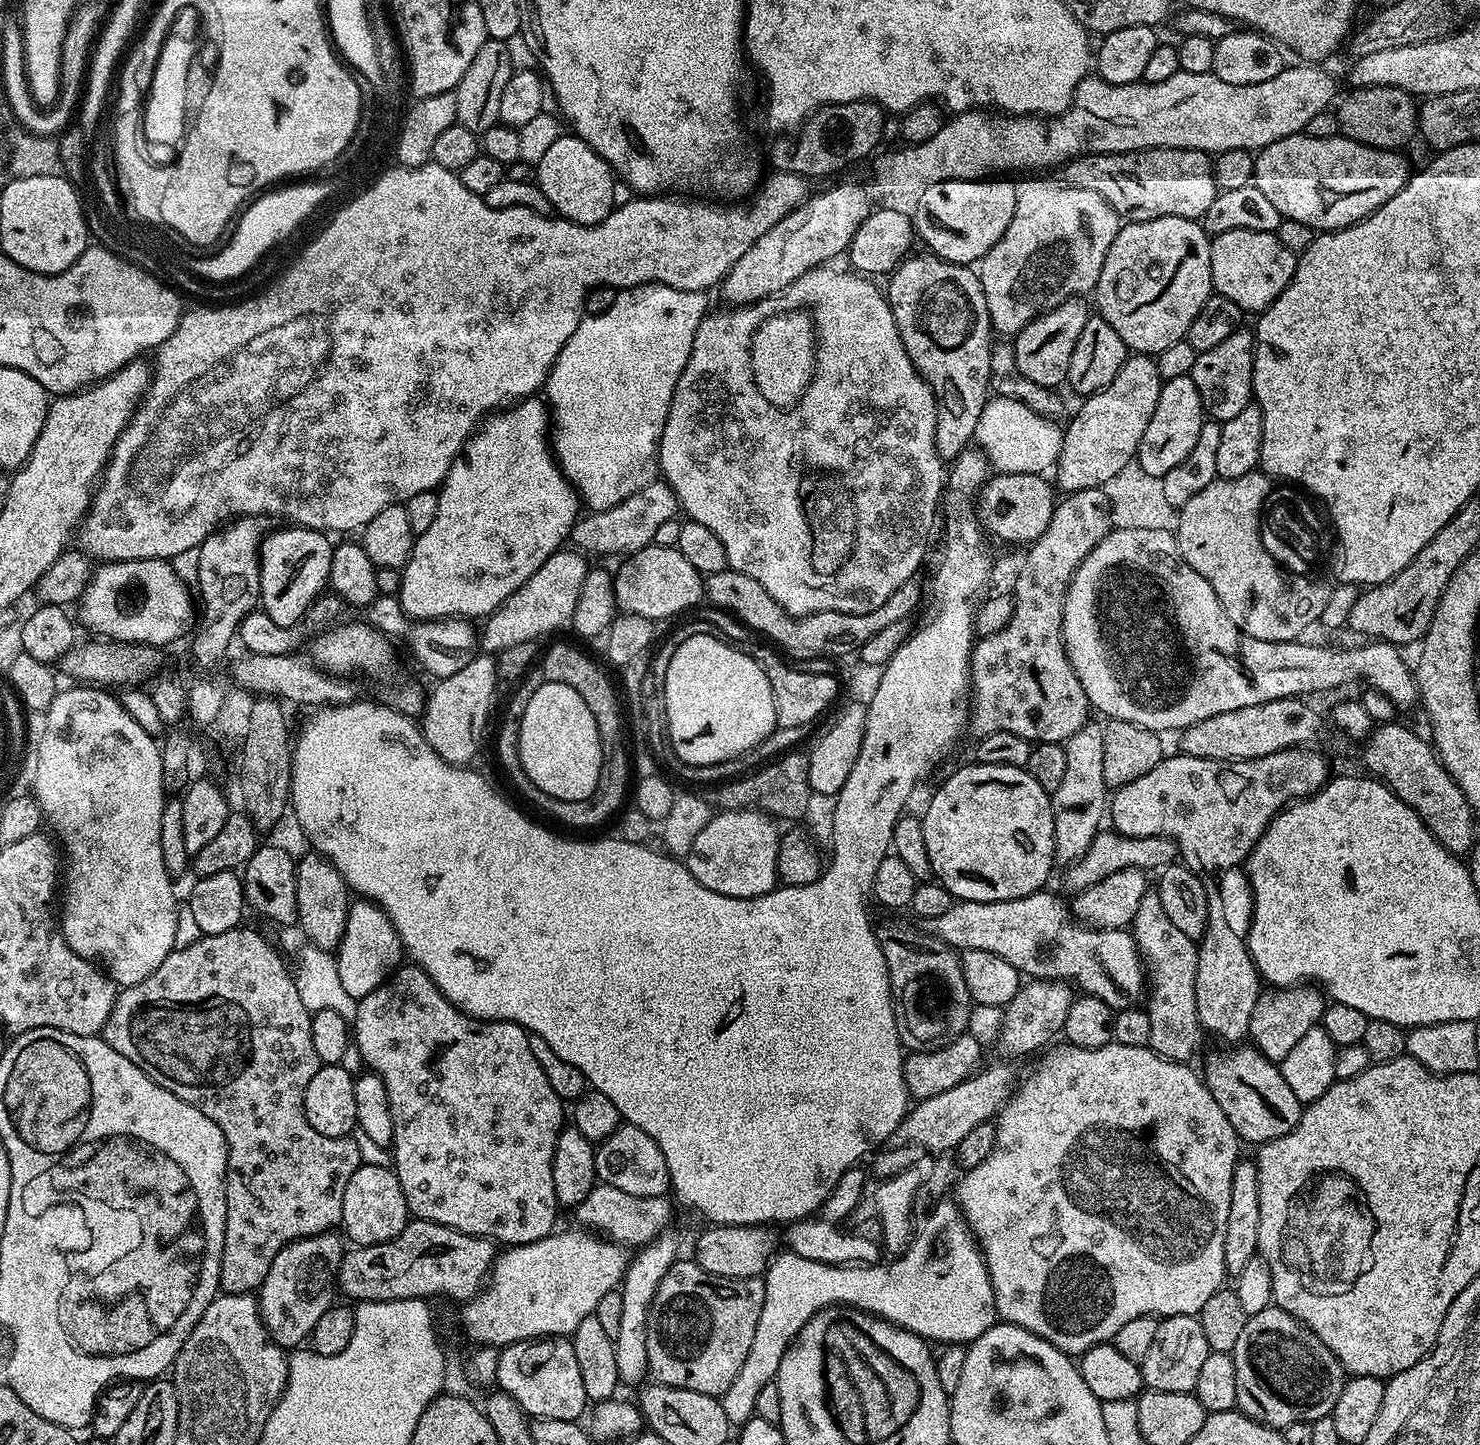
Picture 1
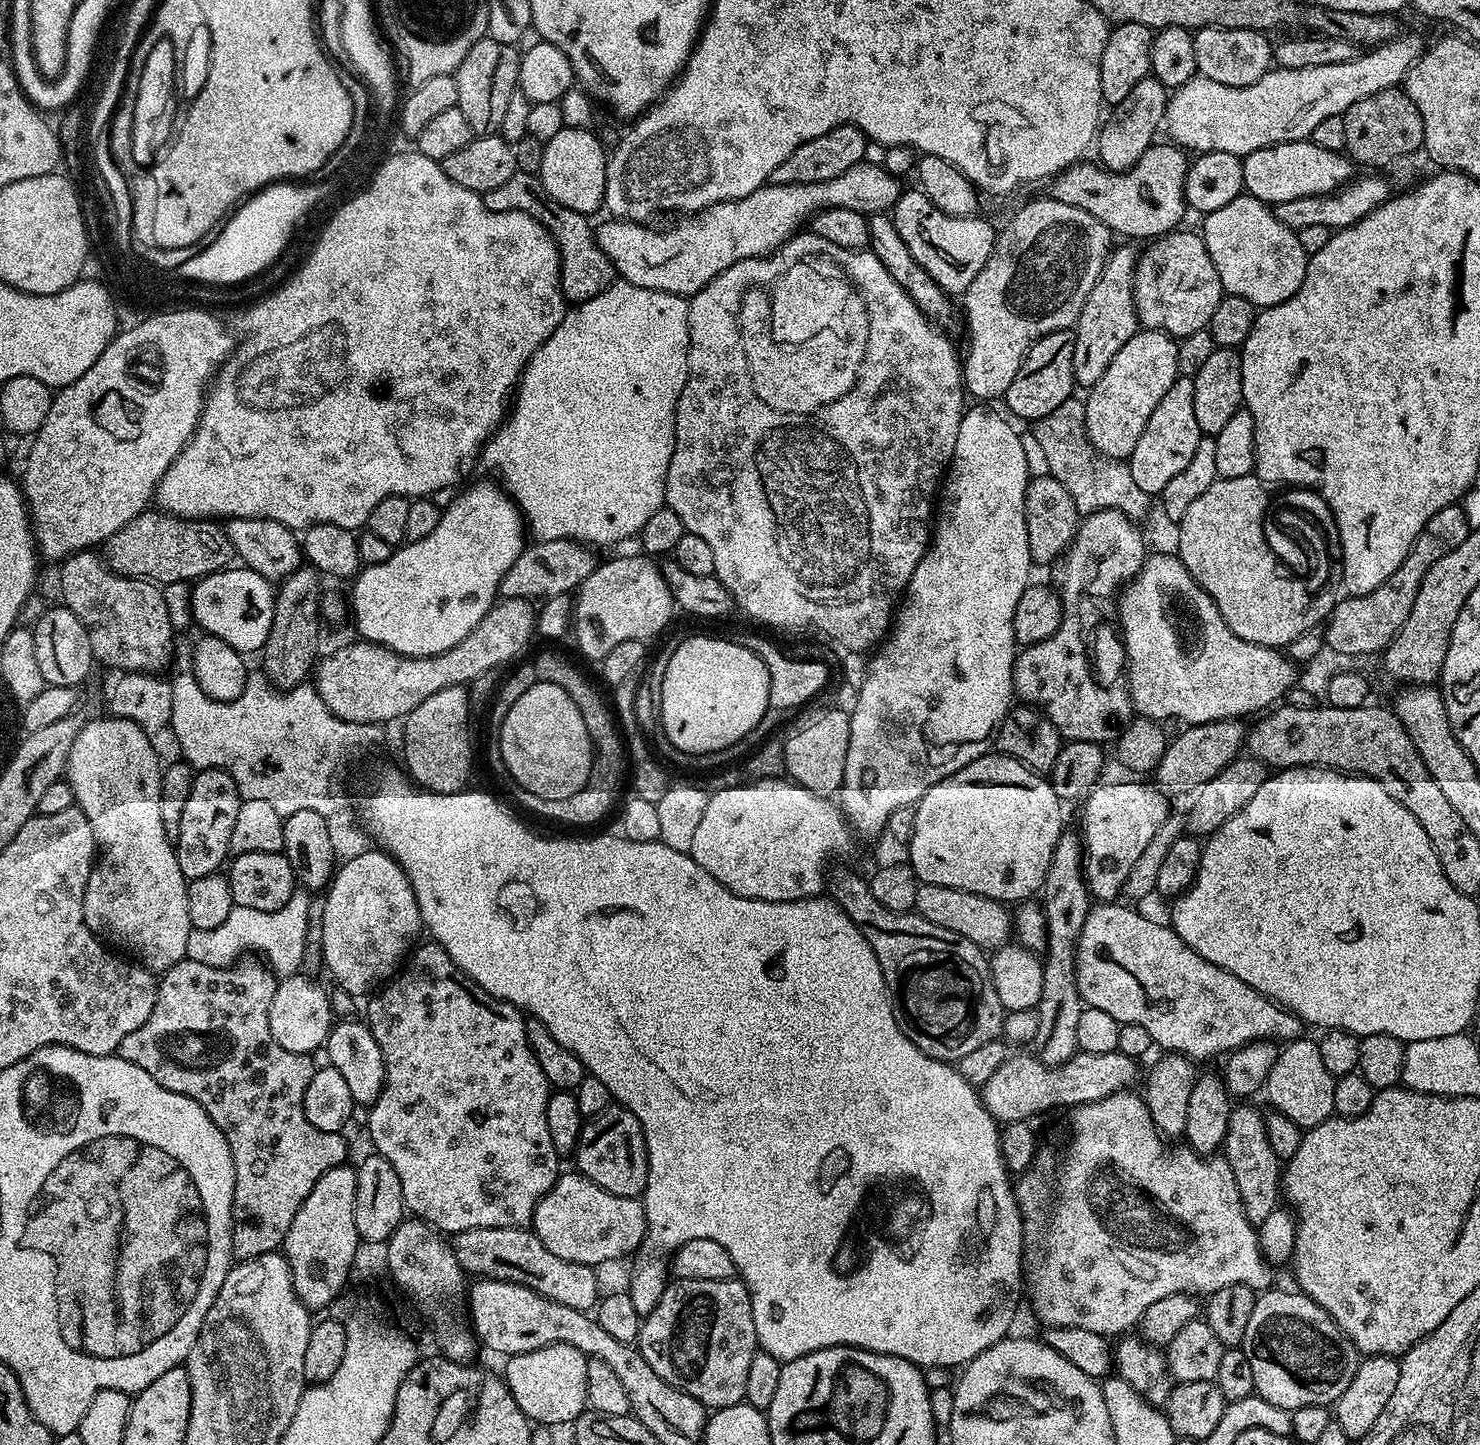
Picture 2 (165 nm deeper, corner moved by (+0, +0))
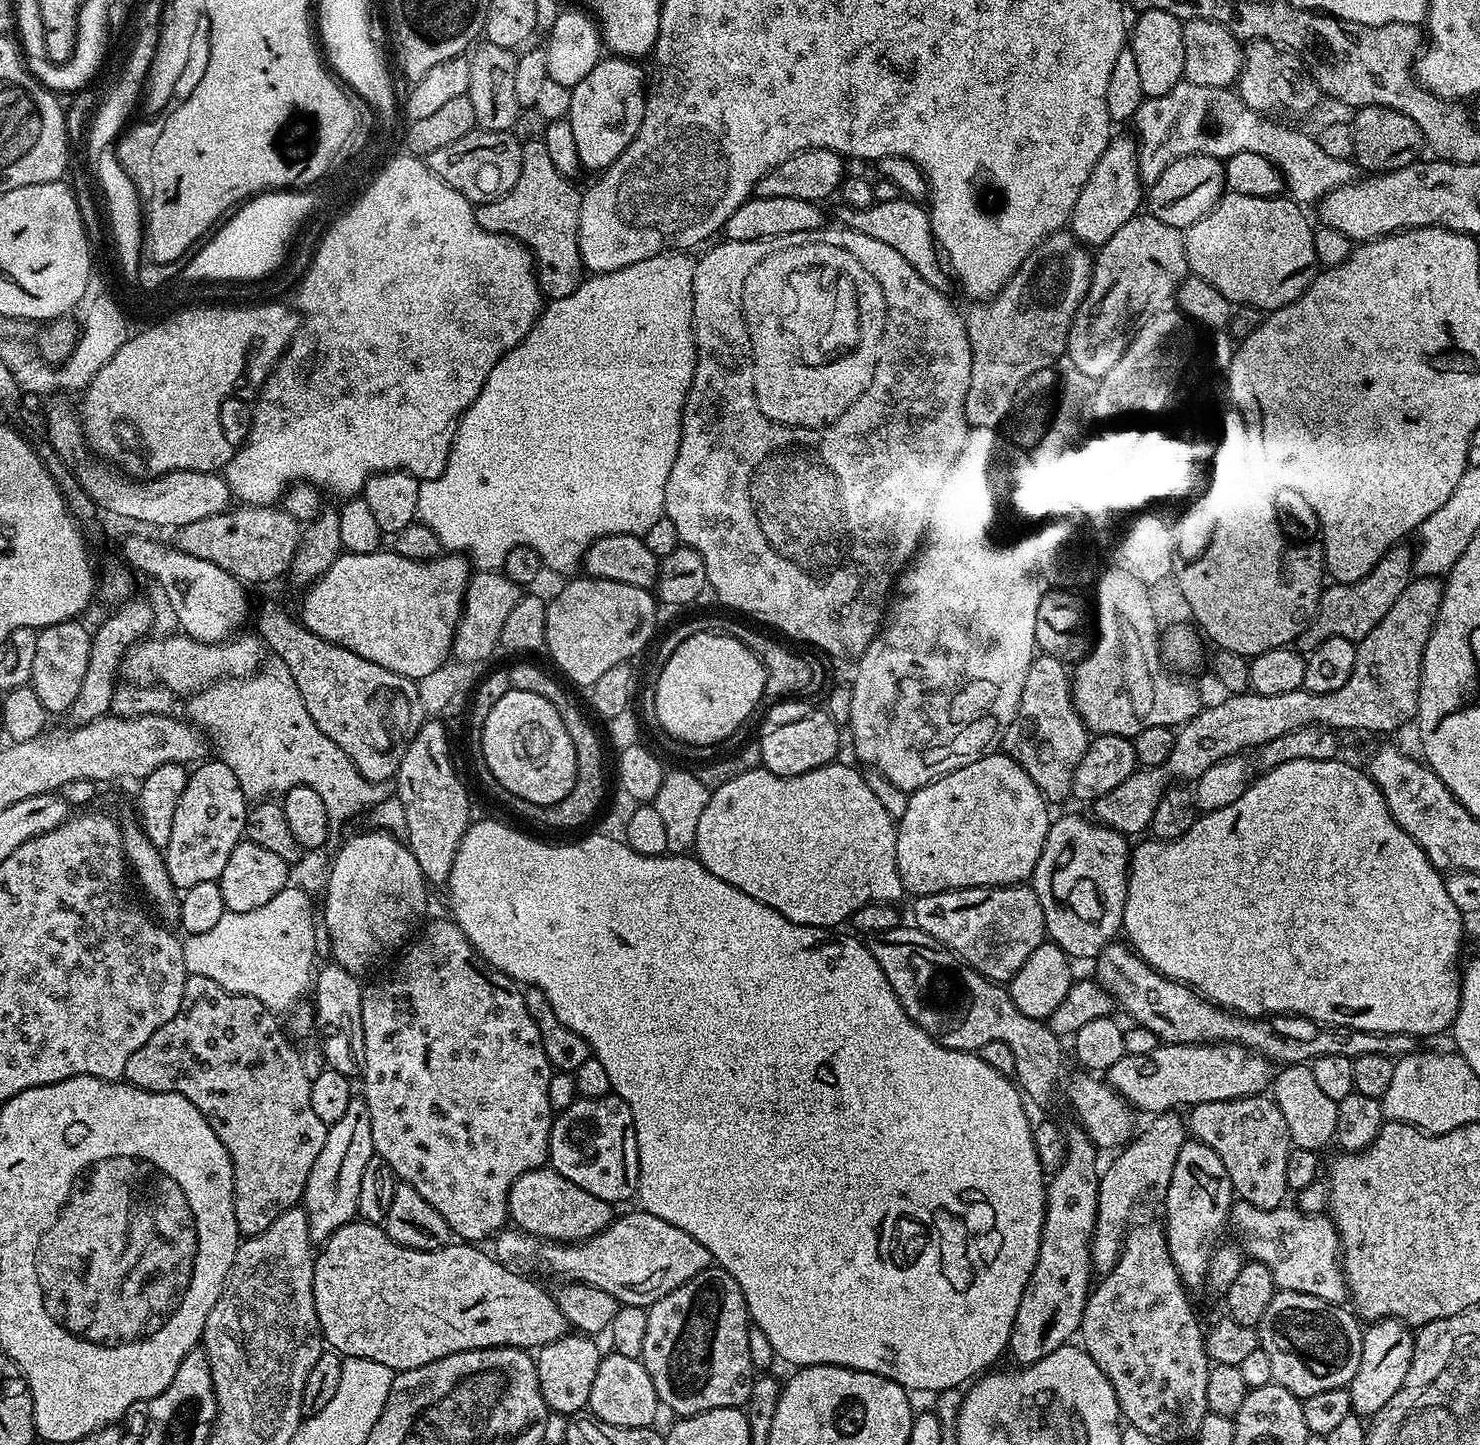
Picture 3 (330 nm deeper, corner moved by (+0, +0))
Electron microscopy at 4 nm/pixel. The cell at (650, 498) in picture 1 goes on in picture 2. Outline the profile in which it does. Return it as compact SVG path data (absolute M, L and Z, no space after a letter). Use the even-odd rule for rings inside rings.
M541 540L529 543L518 562L514 562L510 570L506 570L506 578L502 578L500 583L499 595L509 600L536 602L541 598L575 593L584 579L596 569L598 560L591 554L593 555L585 545L576 540Z

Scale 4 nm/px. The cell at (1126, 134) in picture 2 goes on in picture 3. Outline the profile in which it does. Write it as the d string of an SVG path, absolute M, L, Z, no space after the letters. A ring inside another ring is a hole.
M1113 135L1106 150L1102 150L1102 156L1098 158L1090 178L1086 178L1082 194L1078 194L1078 202L1074 202L1070 221L1070 231L1081 244L1105 244L1110 238L1114 238L1114 234L1118 234L1118 230L1122 230L1122 226L1126 226L1126 222L1130 222L1132 216L1141 211L1142 185L1136 145L1131 135Z

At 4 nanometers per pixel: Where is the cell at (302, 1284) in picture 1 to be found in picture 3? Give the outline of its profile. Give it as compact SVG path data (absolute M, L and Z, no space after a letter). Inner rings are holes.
M354 1098L350 1106L346 1106L346 1114L328 1125L326 1146L322 1146L322 1154L314 1161L304 1187L302 1207L308 1216L310 1238L314 1242L328 1240L334 1230L357 1219L358 1186L362 1182L362 1170L366 1170L366 1162L370 1162L373 1154L368 1104L363 1098Z

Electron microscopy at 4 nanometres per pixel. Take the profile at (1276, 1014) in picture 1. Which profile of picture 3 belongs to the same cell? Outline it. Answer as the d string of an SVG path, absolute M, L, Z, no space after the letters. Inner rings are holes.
M1180 1112L1157 1113L1153 1120L1142 1133L1140 1131L1129 1141L1116 1155L1114 1162L1101 1173L1099 1184L1099 1202L1096 1211L1095 1234L1092 1236L1091 1256L1092 1267L1099 1275L1105 1275L1115 1267L1123 1249L1123 1239L1129 1225L1129 1218L1134 1208L1152 1190L1165 1191L1173 1176L1174 1163L1177 1156L1188 1139L1188 1131L1185 1119Z

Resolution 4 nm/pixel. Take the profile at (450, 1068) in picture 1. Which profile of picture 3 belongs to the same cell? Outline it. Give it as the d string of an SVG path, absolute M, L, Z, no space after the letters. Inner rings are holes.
M445 918L427 924L423 925L422 931L415 937L416 945L414 940L411 947L403 953L405 956L397 962L392 977L381 984L367 985L364 988L362 1034L366 1042L366 1062L362 1073L362 1098L370 1110L370 1130L375 1155L382 1157L396 1177L403 1183L414 1186L414 1190L418 1190L418 1194L422 1194L422 1198L426 1198L426 1202L430 1202L430 1206L434 1206L434 1210L438 1210L438 1214L446 1218L453 1237L464 1242L484 1242L480 1240L486 1239L487 1236L495 1237L505 1227L508 1220L510 1186L514 1186L514 1182L522 1178L522 1174L545 1167L549 1163L548 1139L554 1109L550 1106L548 1091L554 1069L546 1058L546 1050L542 1050L542 1034L538 1034L538 1026L534 1024L534 1018L530 1018L530 1010L526 1010L521 985L511 980L499 968L485 962L455 920Z

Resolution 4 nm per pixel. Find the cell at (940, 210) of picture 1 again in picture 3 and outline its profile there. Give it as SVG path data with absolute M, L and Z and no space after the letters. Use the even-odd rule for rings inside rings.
M901 198L894 202L874 202L870 207L856 211L847 206L841 207L841 209L839 220L841 225L858 230L862 234L870 234L870 238L878 238L878 242L886 242L886 246L898 250L898 254L902 254L902 258L906 258L906 262L910 262L910 266L914 266L914 270L918 270L918 274L922 274L922 278L926 278L926 282L930 282L930 286L938 289L945 287L946 272L942 267L942 257L936 247L936 239L932 236L928 214L917 201Z

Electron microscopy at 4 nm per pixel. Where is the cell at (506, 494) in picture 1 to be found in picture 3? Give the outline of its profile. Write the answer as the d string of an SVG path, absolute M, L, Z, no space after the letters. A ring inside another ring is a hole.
M393 550L341 554L330 570L305 591L308 593L300 604L298 620L330 643L345 647L387 670L394 670L394 674L420 681L449 659L456 627L460 625L469 575L470 561L463 554L441 554L434 560L424 561L400 557Z

